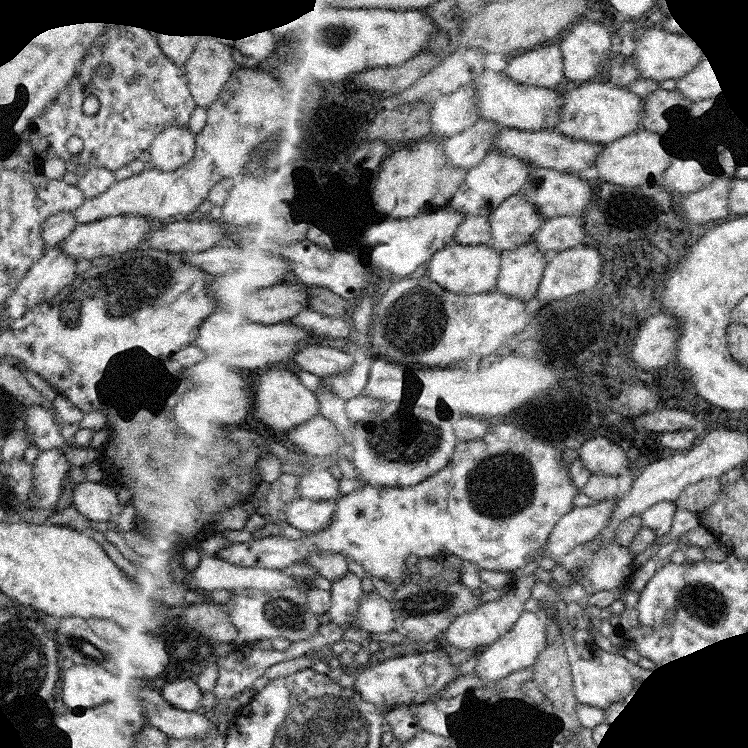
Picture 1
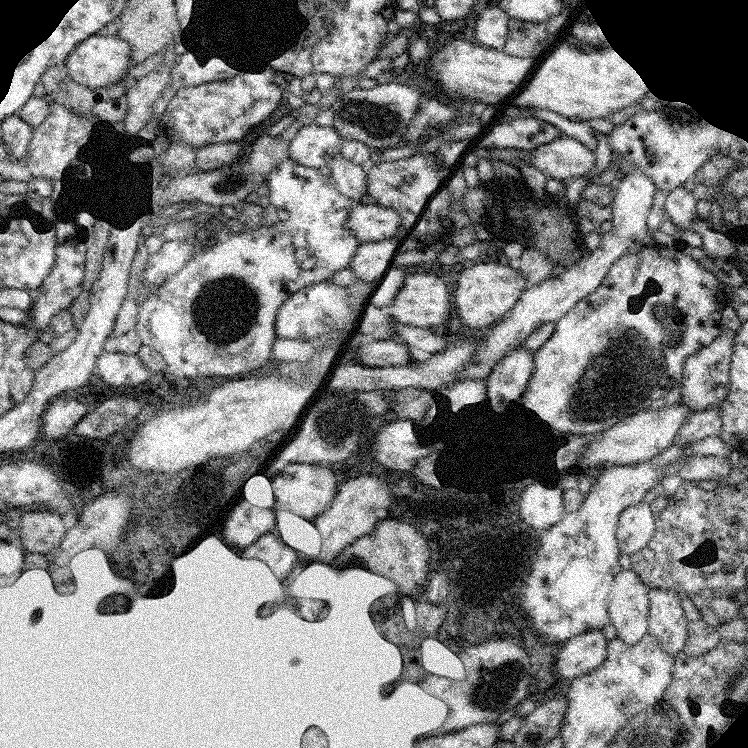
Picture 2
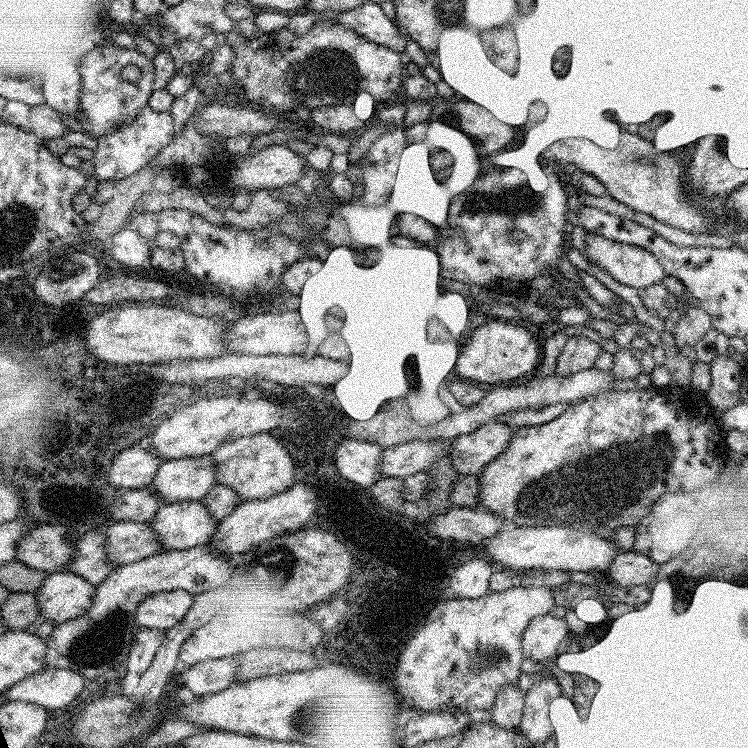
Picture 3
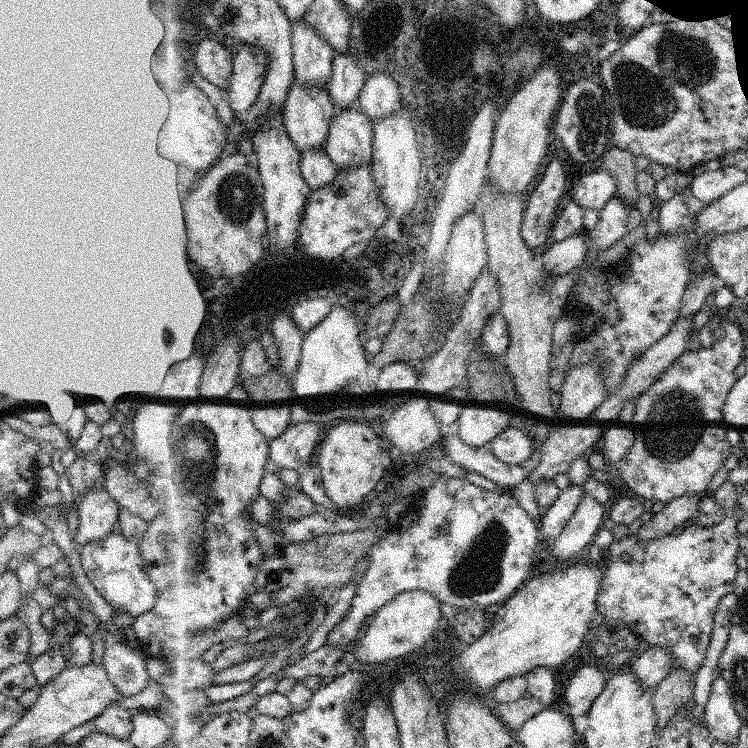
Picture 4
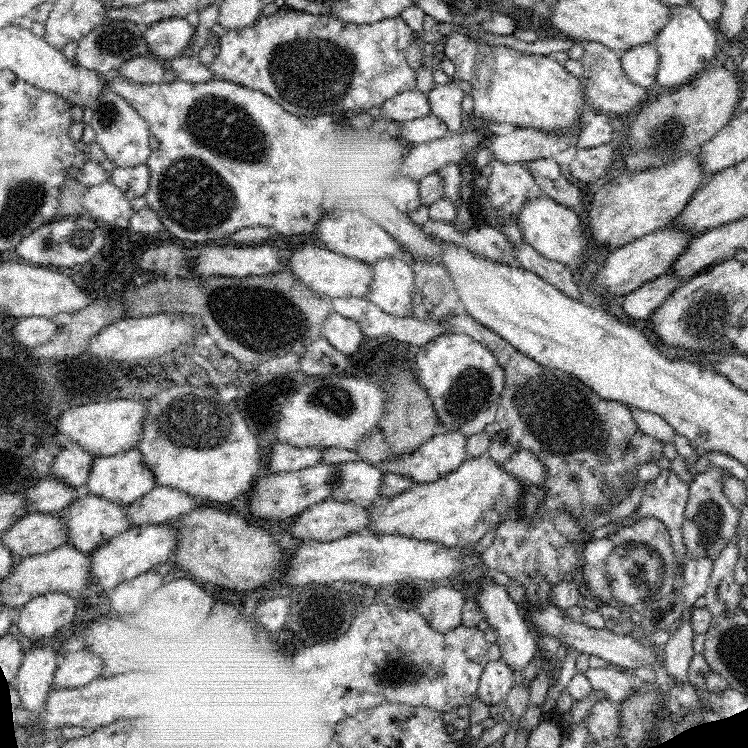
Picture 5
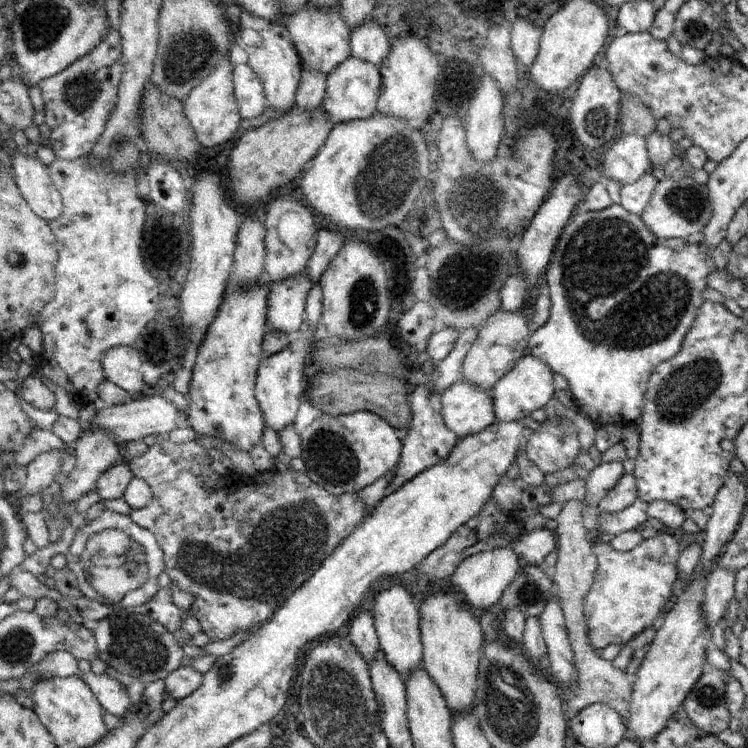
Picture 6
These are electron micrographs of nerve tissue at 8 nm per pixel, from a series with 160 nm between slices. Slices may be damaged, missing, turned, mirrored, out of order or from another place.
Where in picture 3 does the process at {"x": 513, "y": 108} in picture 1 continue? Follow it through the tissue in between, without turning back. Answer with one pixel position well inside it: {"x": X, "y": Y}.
{"x": 165, "y": 608}

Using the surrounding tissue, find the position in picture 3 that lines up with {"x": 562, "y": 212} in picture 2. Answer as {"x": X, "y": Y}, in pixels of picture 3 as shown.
{"x": 618, "y": 317}

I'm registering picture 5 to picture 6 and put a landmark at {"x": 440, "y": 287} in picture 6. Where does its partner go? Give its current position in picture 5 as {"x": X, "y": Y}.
{"x": 271, "y": 336}

